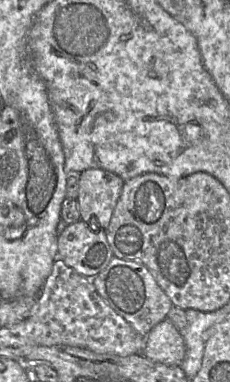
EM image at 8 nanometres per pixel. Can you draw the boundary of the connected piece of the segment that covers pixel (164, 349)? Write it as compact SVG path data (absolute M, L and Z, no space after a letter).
M164 319L146 335L142 355L170 366L180 366L186 355L183 335L169 319Z

